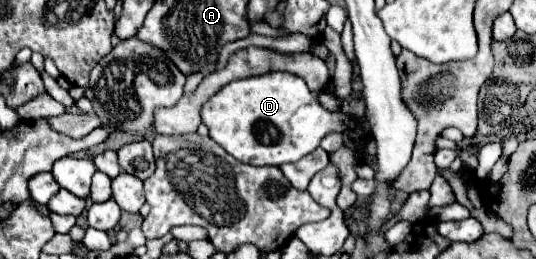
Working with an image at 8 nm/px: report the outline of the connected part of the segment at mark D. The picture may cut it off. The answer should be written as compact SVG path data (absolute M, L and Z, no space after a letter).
M269 72L263 76L229 82L213 98L207 100L207 104L201 110L201 118L203 118L203 124L207 124L209 128L209 136L227 154L251 166L281 166L285 162L297 162L303 156L311 154L315 148L319 148L321 140L327 134L343 132L349 126L349 116L345 116L343 112L325 110L319 104L319 100L311 94L303 78L289 72Z

